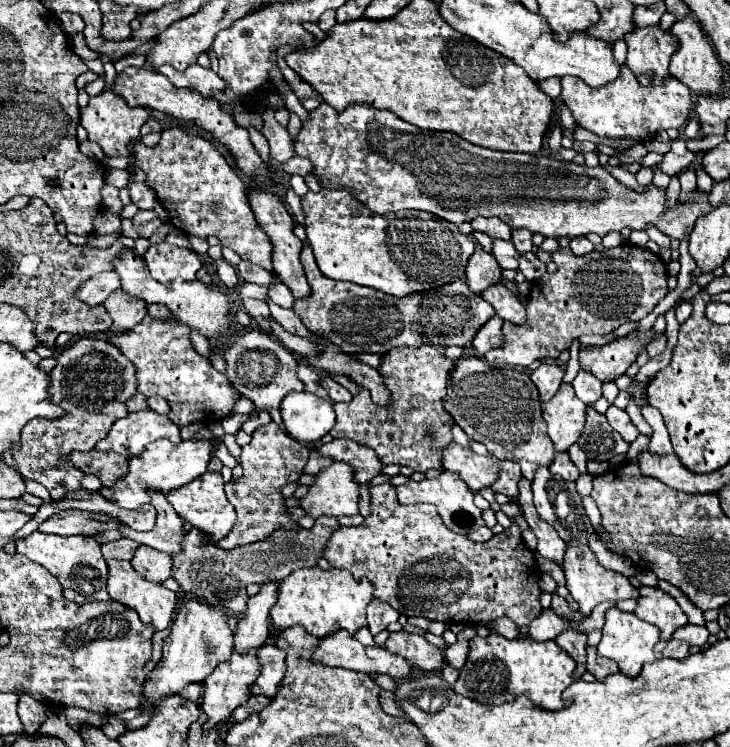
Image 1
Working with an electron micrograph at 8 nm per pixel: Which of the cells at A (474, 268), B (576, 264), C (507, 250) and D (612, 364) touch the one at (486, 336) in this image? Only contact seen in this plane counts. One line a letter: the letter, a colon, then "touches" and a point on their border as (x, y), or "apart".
A: apart
B: touches (503, 340)
C: apart
D: apart

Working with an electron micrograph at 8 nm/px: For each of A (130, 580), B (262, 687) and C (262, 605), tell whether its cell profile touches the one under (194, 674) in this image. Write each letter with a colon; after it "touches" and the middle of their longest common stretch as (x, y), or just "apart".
A: touches (173, 613)
B: apart
C: touches (233, 642)

